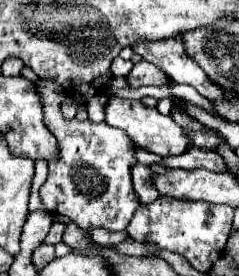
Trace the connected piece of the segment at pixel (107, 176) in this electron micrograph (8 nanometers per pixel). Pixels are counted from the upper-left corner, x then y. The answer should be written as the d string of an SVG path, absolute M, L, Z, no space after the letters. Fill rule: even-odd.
M40 80L38 94L40 94L42 106L44 106L44 122L46 122L48 130L56 136L58 150L60 150L58 158L48 162L50 172L48 172L46 182L40 186L42 204L46 206L48 212L68 216L72 222L76 222L84 230L92 230L92 228L106 228L110 232L126 230L126 222L132 220L134 212L140 206L138 194L132 188L132 174L130 174L132 166L136 164L136 158L134 158L134 148L136 146L134 146L134 142L128 138L128 134L124 134L124 130L112 128L106 122L94 124L90 120L84 120L84 122L78 122L76 118L66 120L60 112L60 102L64 98L58 98L62 94L56 94L56 92L64 92L64 90L60 90L60 86L52 80Z

